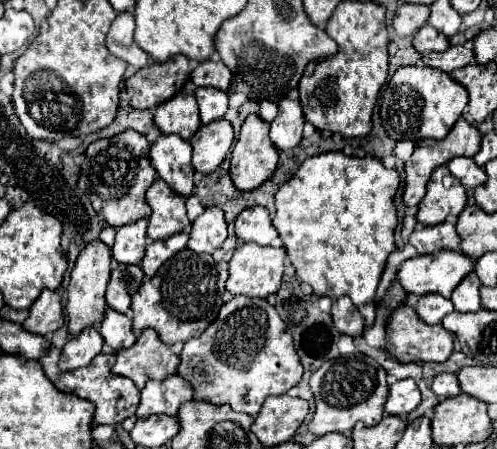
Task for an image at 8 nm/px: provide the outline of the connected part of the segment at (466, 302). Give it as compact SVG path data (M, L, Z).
M475 272L467 274L451 294L451 302L455 304L457 312L475 312L481 308L481 298L479 298L479 278Z

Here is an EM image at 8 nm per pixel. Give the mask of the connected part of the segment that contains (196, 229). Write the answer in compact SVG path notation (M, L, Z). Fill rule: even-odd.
M209 206L191 224L187 248L197 254L201 252L213 254L213 250L217 250L225 238L227 238L227 222L223 218L223 210L217 206Z

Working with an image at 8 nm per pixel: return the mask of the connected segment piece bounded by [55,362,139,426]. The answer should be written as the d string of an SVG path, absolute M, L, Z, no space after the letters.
M89 364L85 368L77 368L73 372L63 372L59 376L59 380L55 382L55 386L63 392L69 392L69 394L75 394L83 400L89 400L95 404L95 424L119 424L123 422L125 418L131 418L135 416L137 412L137 406L139 406L139 388L133 384L133 380L129 378L123 378L123 376L115 376L111 374L111 368L109 364Z

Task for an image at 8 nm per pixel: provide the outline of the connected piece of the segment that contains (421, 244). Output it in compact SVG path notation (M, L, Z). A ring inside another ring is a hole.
M439 224L435 228L421 228L409 236L411 246L415 246L417 254L431 254L437 250L459 250L459 234L455 232L455 224Z

